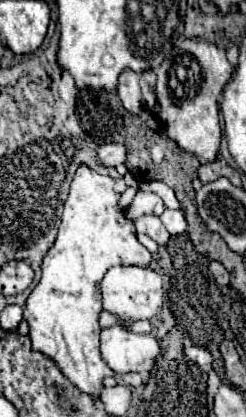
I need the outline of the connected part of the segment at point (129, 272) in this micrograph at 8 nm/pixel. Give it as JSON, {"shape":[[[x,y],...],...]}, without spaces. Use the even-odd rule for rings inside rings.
{"shape":[[[116,266],[110,268],[100,282],[102,290],[102,302],[108,312],[118,314],[120,320],[126,320],[128,324],[136,320],[150,320],[154,318],[162,304],[164,304],[164,288],[162,288],[162,276],[154,268],[140,268],[140,266]]]}

